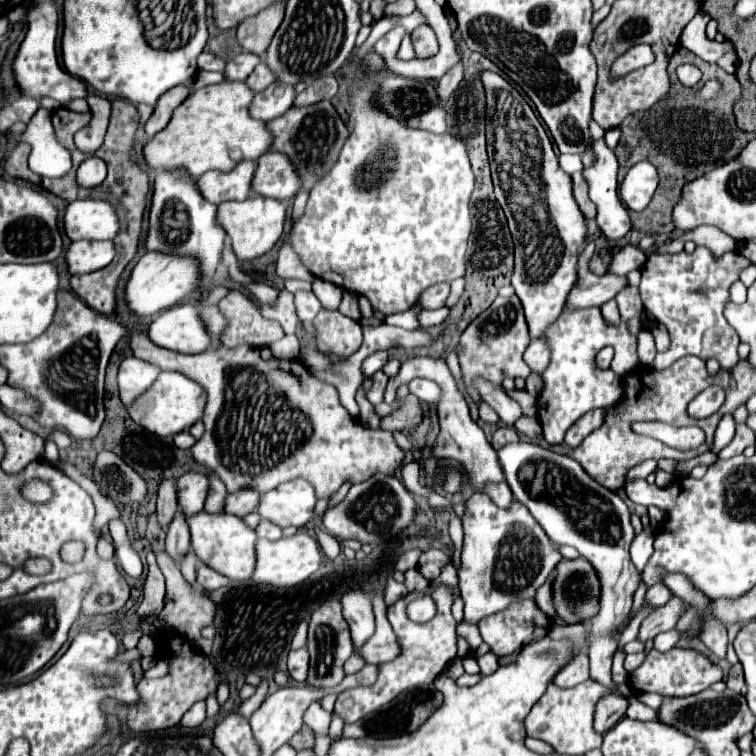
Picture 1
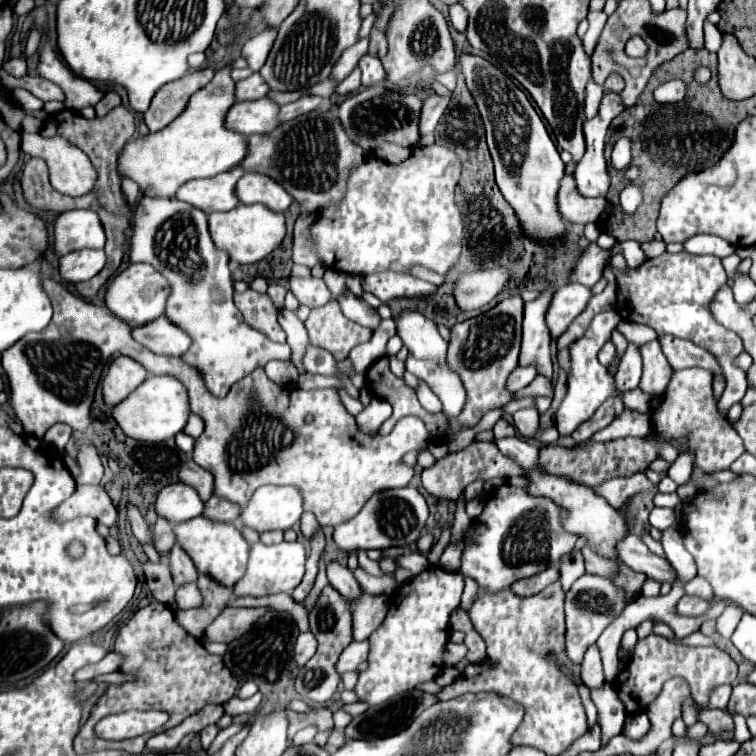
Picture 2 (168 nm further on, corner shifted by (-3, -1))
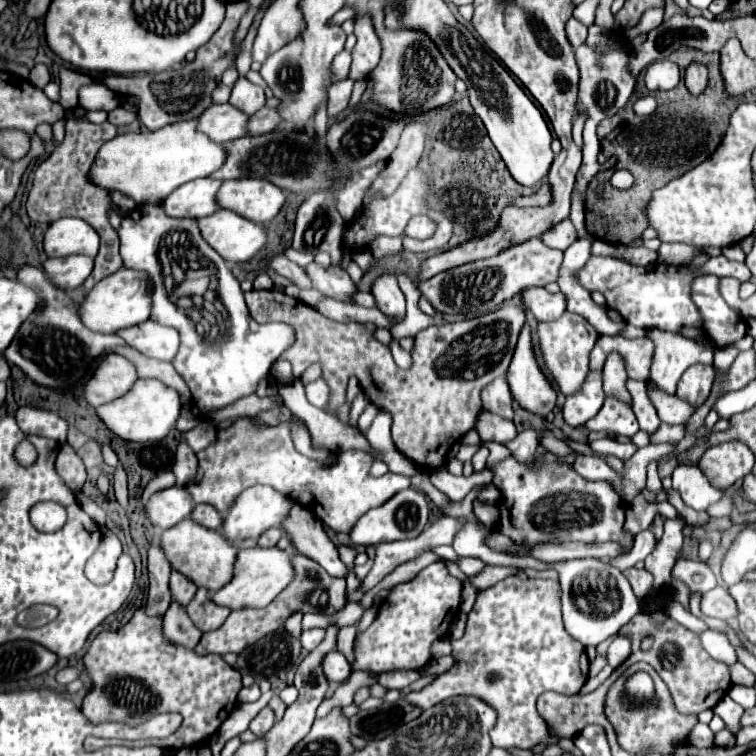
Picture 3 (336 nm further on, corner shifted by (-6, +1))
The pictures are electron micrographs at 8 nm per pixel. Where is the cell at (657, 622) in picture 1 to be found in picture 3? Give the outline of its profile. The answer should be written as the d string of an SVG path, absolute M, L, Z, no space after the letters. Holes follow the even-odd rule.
M716 587L716 589L702 595L700 609L708 617L728 619L728 617L736 615L736 601L732 601L732 597L730 597L730 593L726 589Z

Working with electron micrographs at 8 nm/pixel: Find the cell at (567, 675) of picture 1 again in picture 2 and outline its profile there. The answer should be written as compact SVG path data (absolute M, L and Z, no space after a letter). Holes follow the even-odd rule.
M585 573L581 575L571 589L565 593L565 619L567 619L567 643L565 651L573 663L583 661L583 653L589 645L597 641L597 637L603 633L603 629L617 619L627 603L621 603L621 591L613 587L613 583L607 577Z

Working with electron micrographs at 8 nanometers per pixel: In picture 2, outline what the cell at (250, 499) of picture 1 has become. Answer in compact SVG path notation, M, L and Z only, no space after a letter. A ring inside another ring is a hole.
M213 495L213 499L209 499L209 503L205 503L205 517L207 519L213 519L213 521L219 521L219 523L235 523L239 519L239 513L241 513L241 507L231 503L231 501L225 501L225 499L217 499Z

